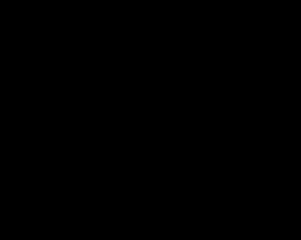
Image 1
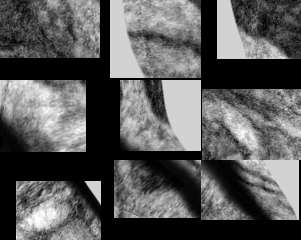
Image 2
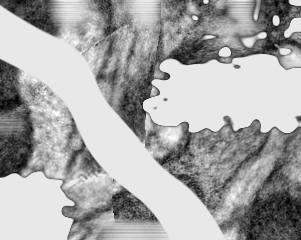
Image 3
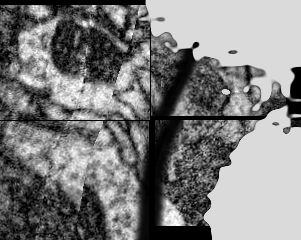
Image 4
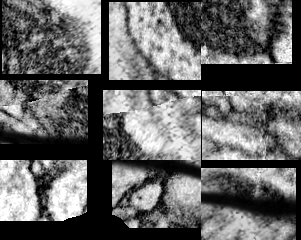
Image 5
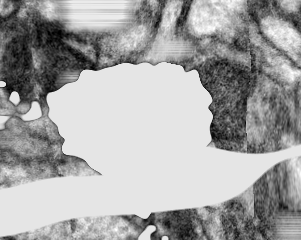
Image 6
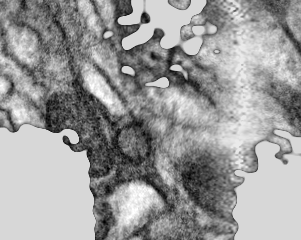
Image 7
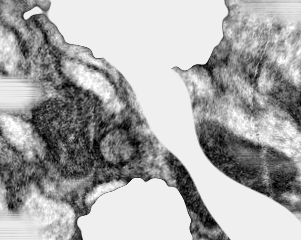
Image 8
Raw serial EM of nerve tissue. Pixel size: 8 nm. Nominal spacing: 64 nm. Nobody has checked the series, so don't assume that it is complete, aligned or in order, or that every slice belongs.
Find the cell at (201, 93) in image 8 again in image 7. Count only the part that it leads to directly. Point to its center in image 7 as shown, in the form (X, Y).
(191, 104)

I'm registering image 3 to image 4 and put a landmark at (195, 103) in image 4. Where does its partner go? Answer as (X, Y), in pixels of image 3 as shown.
(222, 150)

